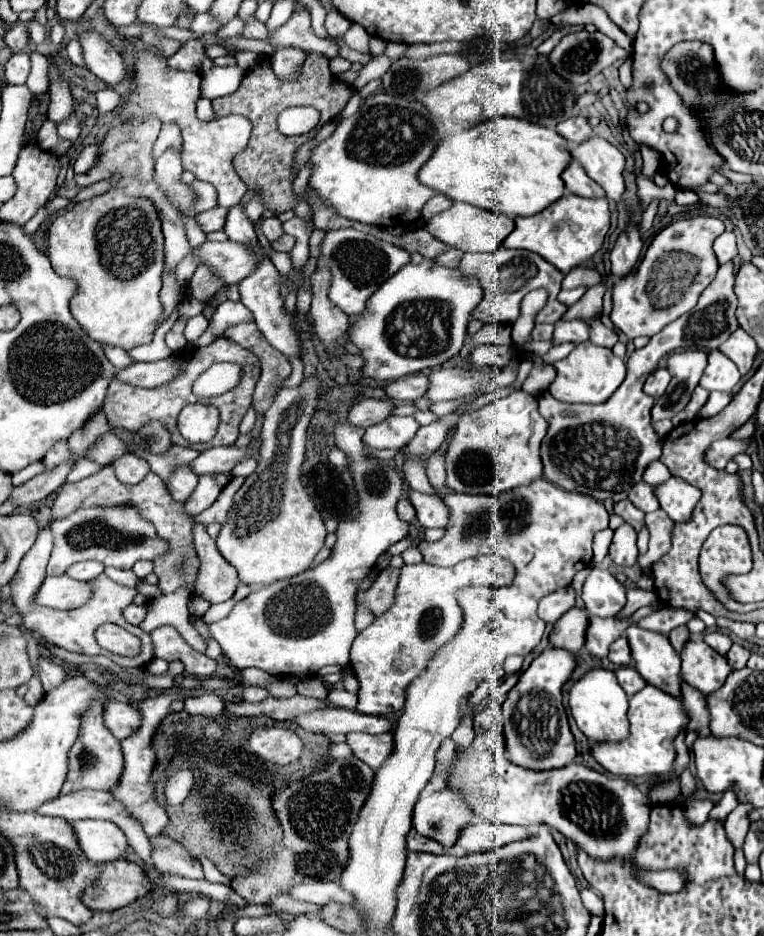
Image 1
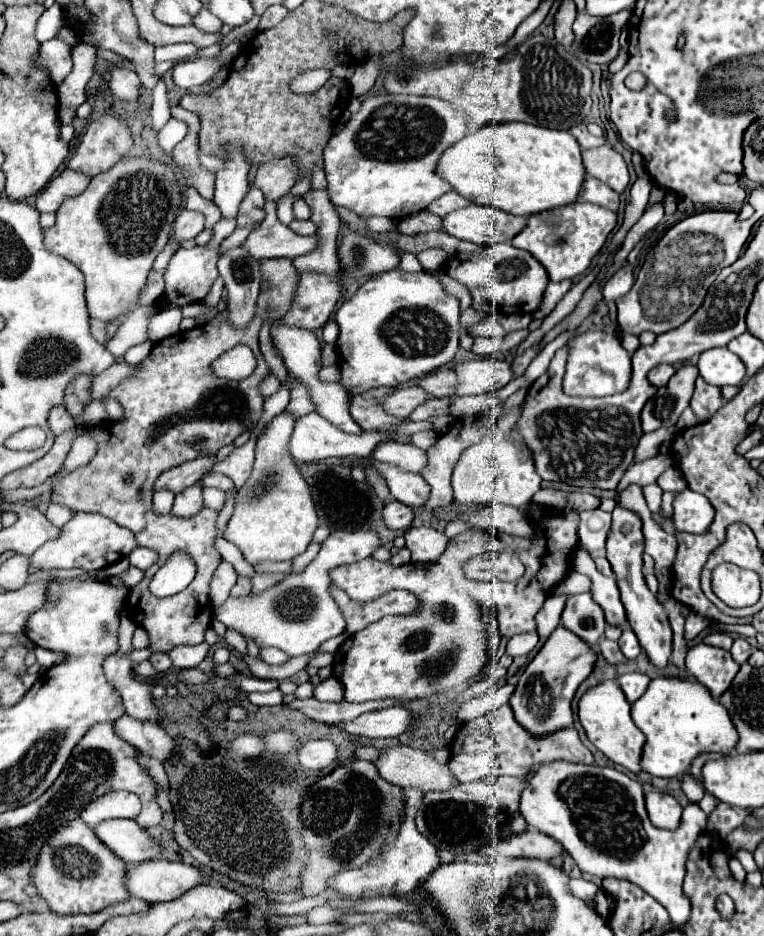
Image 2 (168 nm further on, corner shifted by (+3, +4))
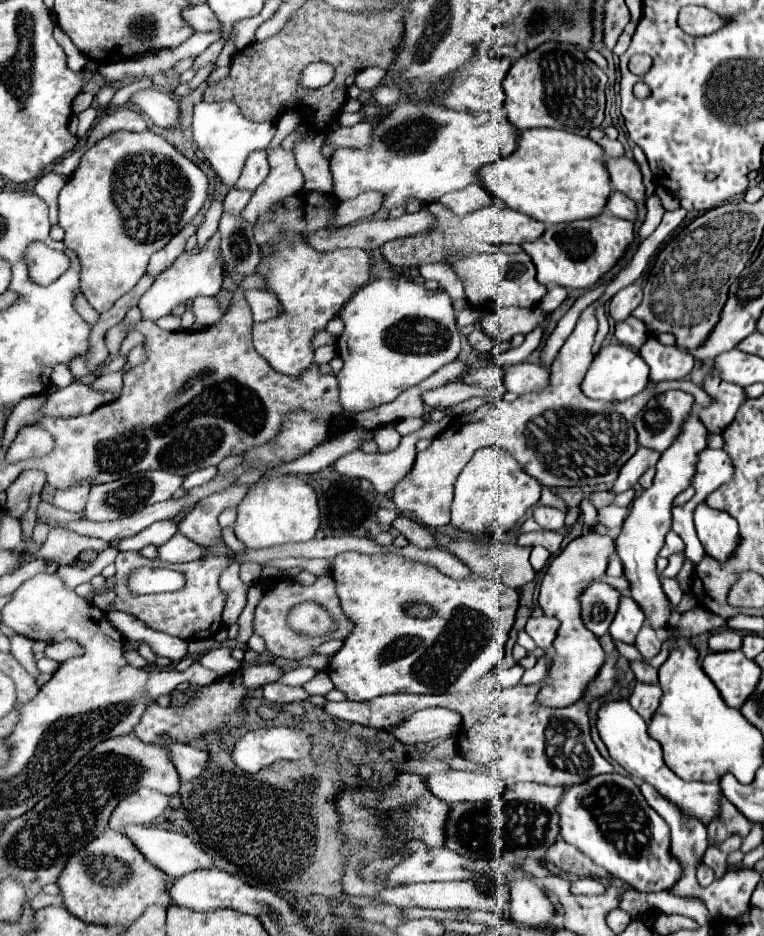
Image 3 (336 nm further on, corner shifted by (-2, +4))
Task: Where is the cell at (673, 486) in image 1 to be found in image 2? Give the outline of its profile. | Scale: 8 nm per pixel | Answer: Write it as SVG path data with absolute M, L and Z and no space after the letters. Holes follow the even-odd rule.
M691 489L681 491L673 501L673 519L677 531L703 535L709 531L713 517L715 517L715 509L707 501L707 497Z

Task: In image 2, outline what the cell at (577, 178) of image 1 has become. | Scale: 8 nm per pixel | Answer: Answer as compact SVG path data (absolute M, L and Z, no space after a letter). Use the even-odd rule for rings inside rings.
M587 177L585 179L583 191L581 191L581 199L587 201L587 203L593 203L593 205L611 209L611 211L619 209L619 195L613 189L609 189L605 183L595 179L595 177Z

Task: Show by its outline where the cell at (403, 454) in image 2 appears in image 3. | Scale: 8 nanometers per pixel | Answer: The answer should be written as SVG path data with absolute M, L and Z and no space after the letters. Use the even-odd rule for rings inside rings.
M384 425L374 431L374 441L380 453L388 453L394 451L396 445L400 445L400 433L394 429L394 425Z

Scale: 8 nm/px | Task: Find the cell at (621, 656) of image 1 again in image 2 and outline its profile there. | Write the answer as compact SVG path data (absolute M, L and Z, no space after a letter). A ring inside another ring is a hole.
M625 627L625 629L623 629L623 635L621 635L621 639L619 639L619 647L621 647L621 651L623 651L623 655L625 655L627 659L635 659L635 657L641 653L639 639L635 637L635 633L633 633L631 627Z

